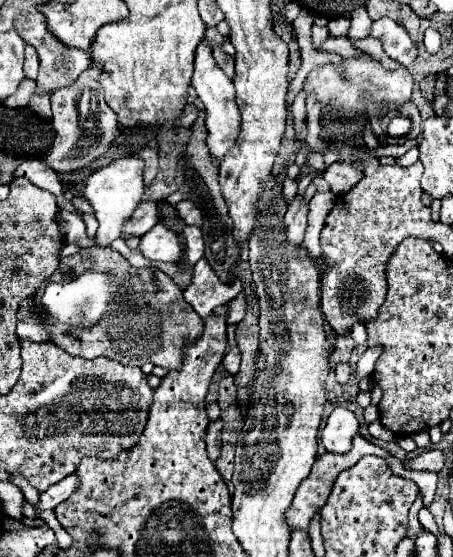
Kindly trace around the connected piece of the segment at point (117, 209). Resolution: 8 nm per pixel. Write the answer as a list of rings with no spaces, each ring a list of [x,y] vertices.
[[[113,146],[113,154],[115,154],[115,160],[109,166],[93,172],[87,178],[85,190],[83,190],[83,198],[95,208],[95,218],[99,220],[99,232],[95,236],[99,240],[99,246],[109,246],[111,240],[121,238],[121,226],[137,208],[137,204],[143,196],[143,188],[145,188],[143,160],[137,156],[139,152],[121,154],[121,148]]]

